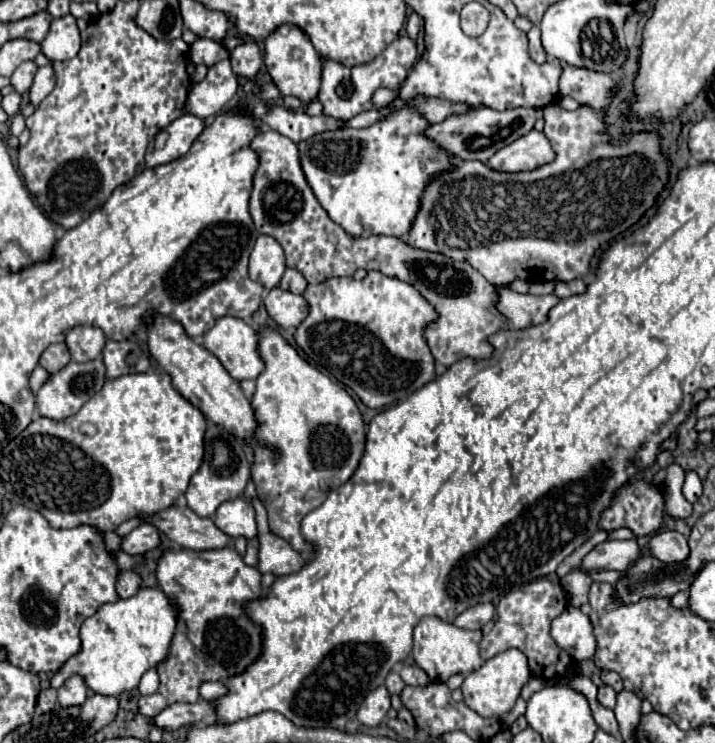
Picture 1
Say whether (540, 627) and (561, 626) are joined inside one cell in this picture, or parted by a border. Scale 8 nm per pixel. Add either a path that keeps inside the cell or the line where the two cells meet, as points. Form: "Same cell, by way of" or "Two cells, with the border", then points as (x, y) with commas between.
Two cells, with the border (568, 605), (567, 609), (564, 609), (563, 613), (552, 621), (551, 636), (560, 649), (564, 649), (564, 651), (569, 653), (575, 664)

